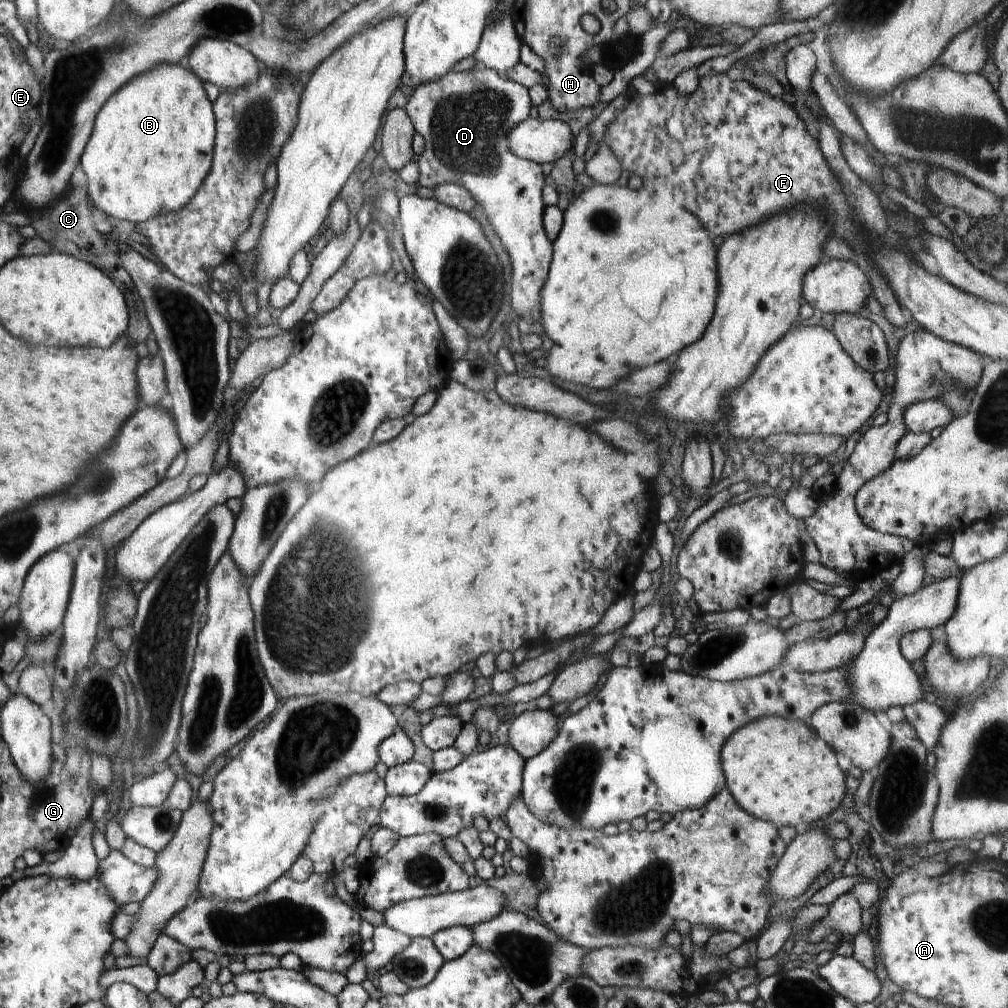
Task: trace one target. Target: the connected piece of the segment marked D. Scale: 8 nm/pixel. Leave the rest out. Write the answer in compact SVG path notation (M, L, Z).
M479 66L473 70L456 73L451 70L438 81L416 83L415 92L410 98L402 101L404 111L408 114L411 124L418 132L426 147L416 162L419 169L418 184L420 187L434 189L446 183L458 184L482 207L486 218L500 244L508 253L512 266L512 297L513 318L536 322L541 320L540 290L549 274L553 256L553 244L547 238L543 219L545 205L542 199L546 176L542 166L533 161L520 159L509 150L507 136L519 123L527 120L532 110L529 90L522 84L509 80L496 70Z

